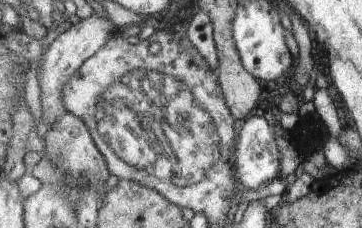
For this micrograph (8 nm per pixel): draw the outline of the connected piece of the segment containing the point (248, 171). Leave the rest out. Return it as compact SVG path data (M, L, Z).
M256 113L239 124L236 147L234 167L241 185L257 190L262 184L274 184L279 181L280 151L276 148L276 133L263 116Z

